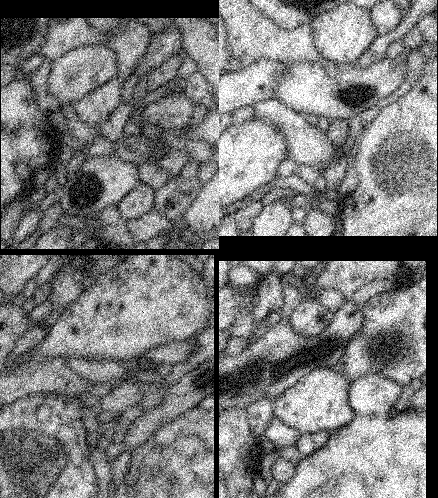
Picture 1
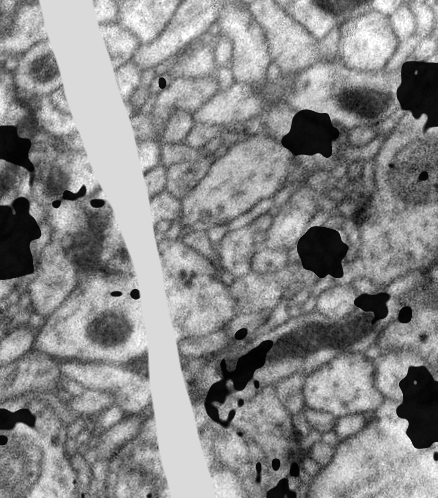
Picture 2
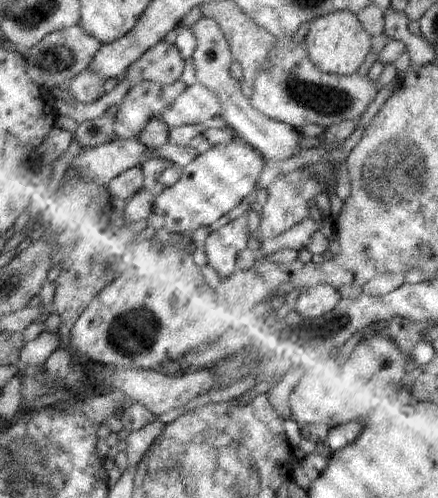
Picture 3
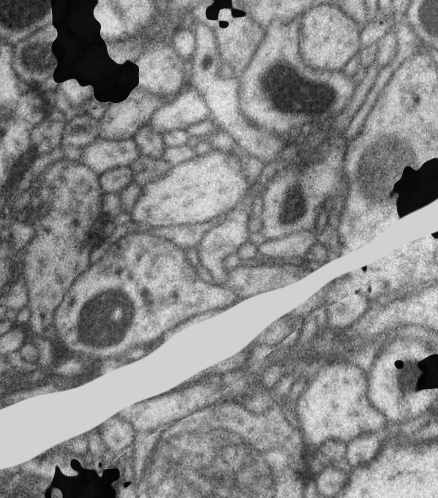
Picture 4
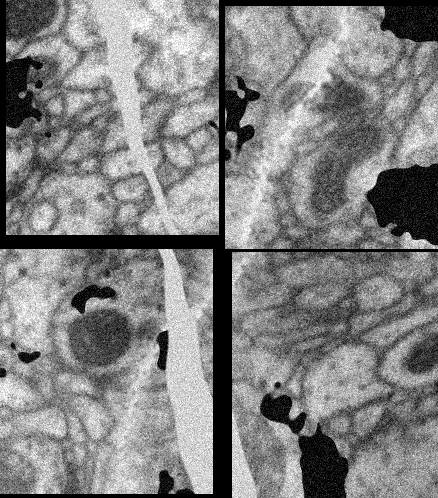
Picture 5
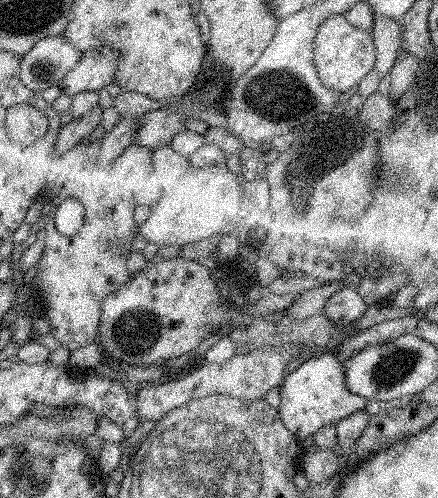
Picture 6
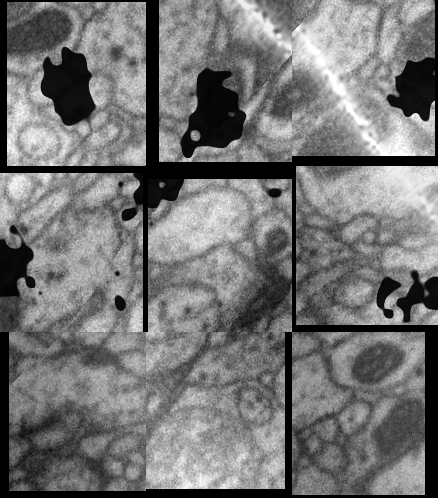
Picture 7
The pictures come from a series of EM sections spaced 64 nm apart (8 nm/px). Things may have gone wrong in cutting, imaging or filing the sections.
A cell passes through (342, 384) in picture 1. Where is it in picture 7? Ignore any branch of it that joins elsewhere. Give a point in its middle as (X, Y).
(302, 391)

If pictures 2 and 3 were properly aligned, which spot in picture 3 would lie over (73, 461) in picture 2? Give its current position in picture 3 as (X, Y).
(107, 460)

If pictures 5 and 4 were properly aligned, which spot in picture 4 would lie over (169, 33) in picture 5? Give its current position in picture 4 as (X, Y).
(145, 41)

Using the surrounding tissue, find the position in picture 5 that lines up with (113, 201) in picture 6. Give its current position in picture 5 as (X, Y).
(91, 201)

